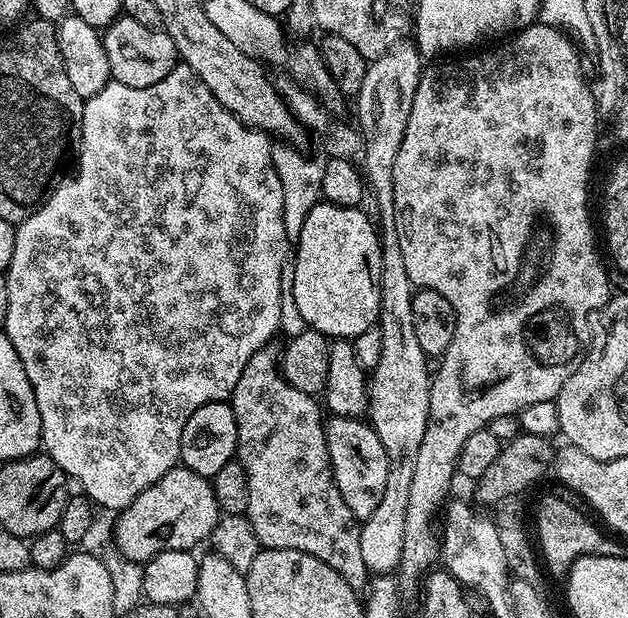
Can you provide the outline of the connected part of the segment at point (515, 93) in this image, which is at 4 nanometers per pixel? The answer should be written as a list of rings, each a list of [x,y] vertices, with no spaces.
[[[539,21],[523,27],[501,43],[504,44],[493,51],[480,49],[460,57],[465,59],[457,63],[436,61],[421,70],[418,93],[414,93],[414,105],[410,105],[410,121],[406,121],[406,133],[398,148],[398,157],[394,157],[394,221],[398,225],[398,245],[402,245],[406,273],[410,273],[413,288],[425,287],[442,293],[442,297],[454,305],[456,314],[454,341],[450,341],[450,349],[446,349],[439,360],[440,368],[437,371],[435,368],[430,379],[432,388],[428,424],[422,445],[418,445],[414,482],[410,484],[410,501],[406,501],[406,542],[402,544],[402,561],[398,568],[398,582],[405,596],[415,591],[417,594],[421,590],[424,576],[437,566],[441,558],[437,536],[432,536],[432,514],[440,502],[439,507],[449,498],[452,478],[458,475],[456,462],[458,453],[462,453],[462,445],[466,445],[473,433],[485,430],[494,417],[516,415],[526,409],[526,405],[555,399],[562,385],[566,385],[566,381],[578,369],[580,360],[588,350],[588,344],[592,341],[594,313],[610,298],[609,268],[602,255],[600,260],[596,252],[598,239],[592,236],[592,223],[588,220],[588,174],[592,171],[592,154],[596,151],[598,112],[593,88],[584,80],[584,71],[580,68],[581,52],[565,32]]]

